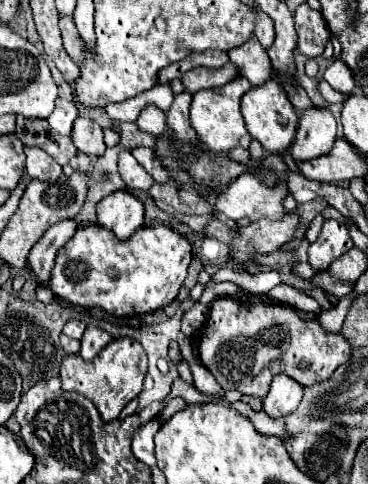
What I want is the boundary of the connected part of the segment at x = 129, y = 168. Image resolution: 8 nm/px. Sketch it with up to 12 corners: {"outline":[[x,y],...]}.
{"outline":[[128,150],[118,166],[128,188],[148,192],[152,176]]}

